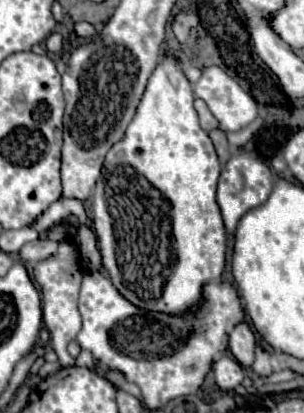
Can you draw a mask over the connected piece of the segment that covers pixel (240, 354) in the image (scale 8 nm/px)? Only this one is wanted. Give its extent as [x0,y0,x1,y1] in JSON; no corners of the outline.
[229,321,255,367]

